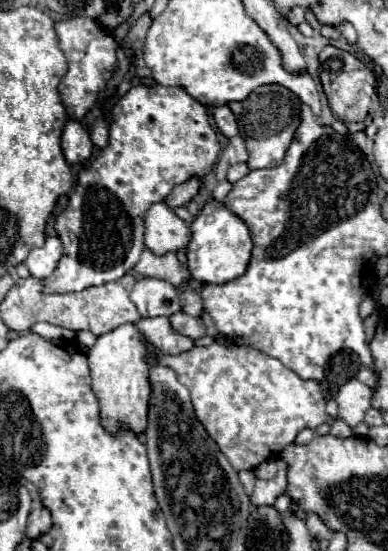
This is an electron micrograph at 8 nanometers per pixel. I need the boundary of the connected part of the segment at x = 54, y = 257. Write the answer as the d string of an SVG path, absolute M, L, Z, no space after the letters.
M49 236L41 248L35 248L35 250L29 252L29 256L25 260L25 266L29 268L31 276L47 278L55 270L57 262L61 258L61 252L63 252L63 248L61 248L59 238Z

